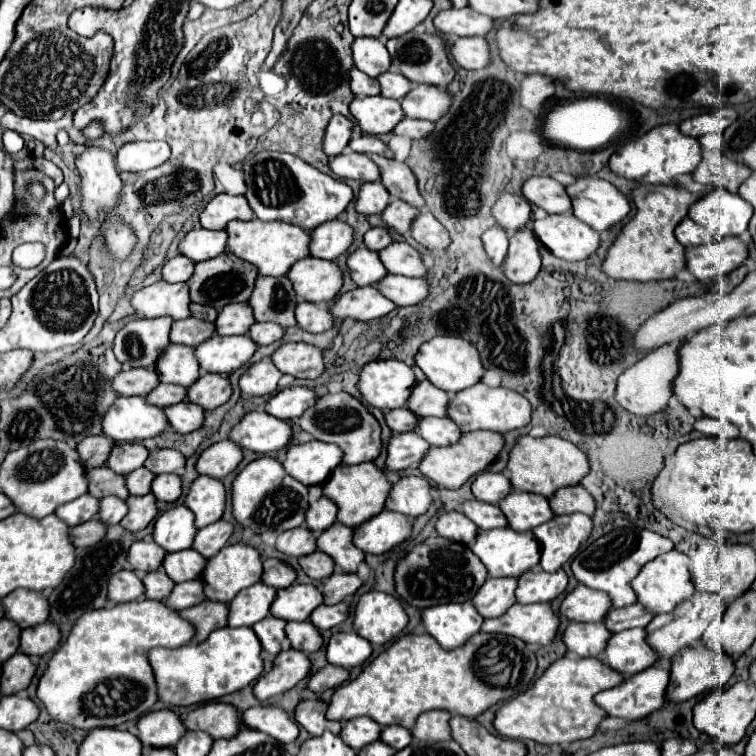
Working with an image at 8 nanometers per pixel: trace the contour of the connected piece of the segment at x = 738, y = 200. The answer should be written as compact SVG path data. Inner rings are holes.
M715 188L689 208L689 218L707 228L715 240L739 236L747 230L753 208L739 194Z

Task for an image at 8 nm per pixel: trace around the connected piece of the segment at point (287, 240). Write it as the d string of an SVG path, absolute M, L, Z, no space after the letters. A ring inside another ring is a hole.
M249 220L249 222L229 222L227 228L227 252L235 254L237 258L253 264L259 268L263 276L285 276L289 268L309 256L309 234L303 232L299 226L291 226L287 222L263 222L263 220Z

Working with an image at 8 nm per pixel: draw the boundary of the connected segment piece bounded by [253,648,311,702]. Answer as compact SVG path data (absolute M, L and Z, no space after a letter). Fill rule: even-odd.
M283 650L273 660L273 666L267 674L257 678L253 686L253 694L257 700L269 700L291 690L299 680L303 680L309 672L309 658L299 650Z

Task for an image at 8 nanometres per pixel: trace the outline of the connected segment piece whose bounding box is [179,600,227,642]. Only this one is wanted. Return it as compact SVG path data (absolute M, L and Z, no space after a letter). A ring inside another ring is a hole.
M205 600L191 608L179 610L179 616L193 624L197 642L203 642L215 628L227 626L227 606L219 602Z

